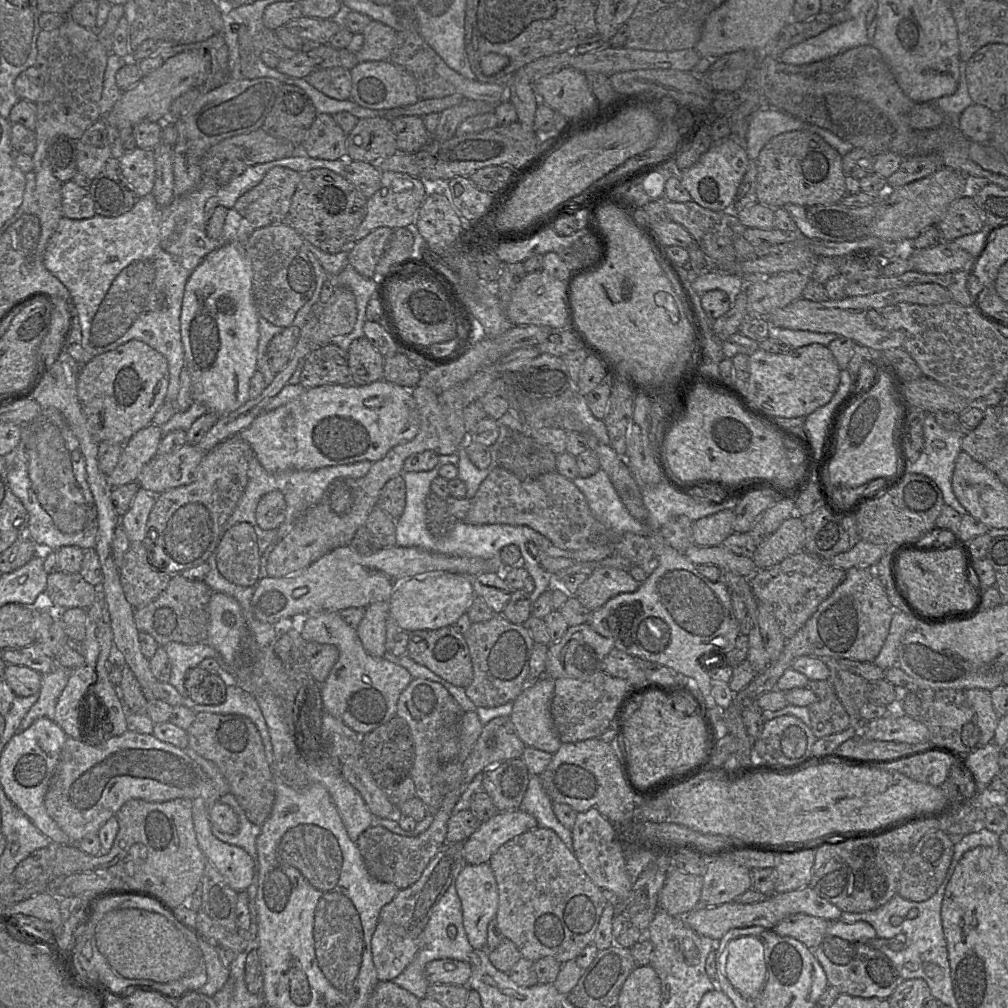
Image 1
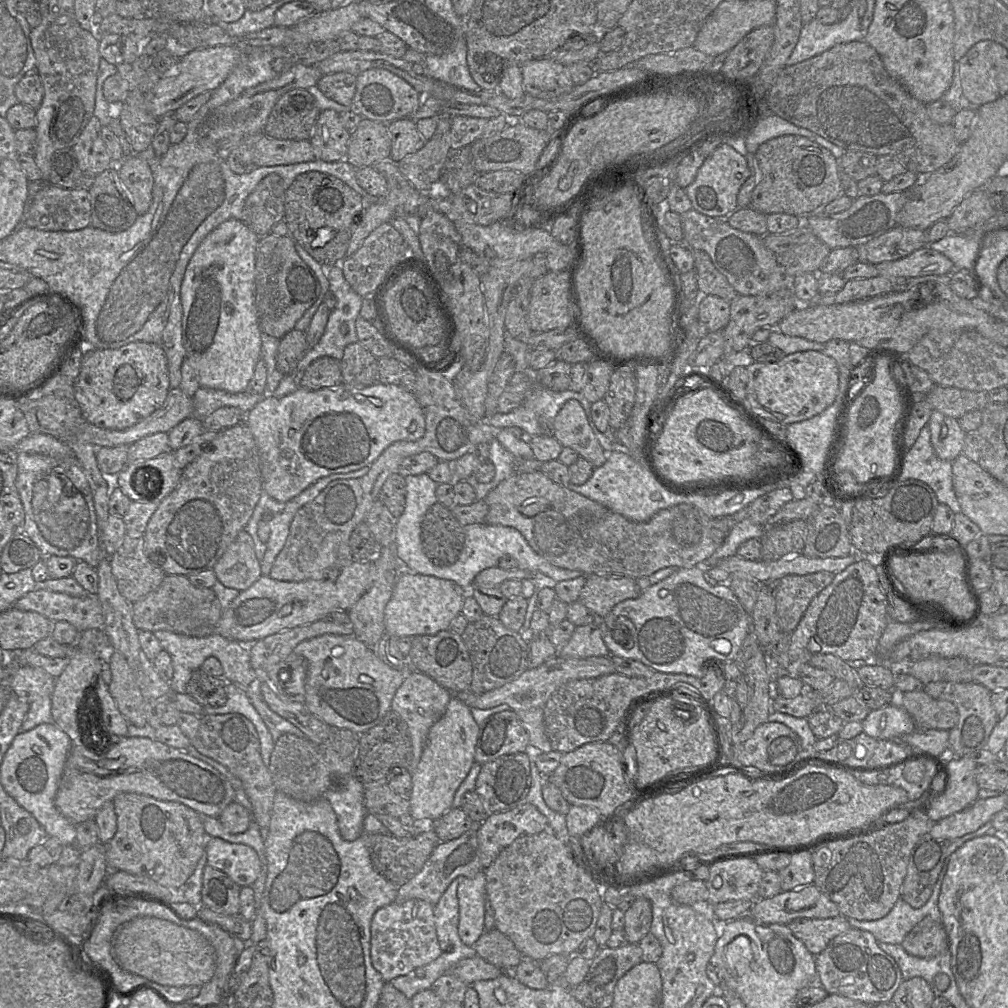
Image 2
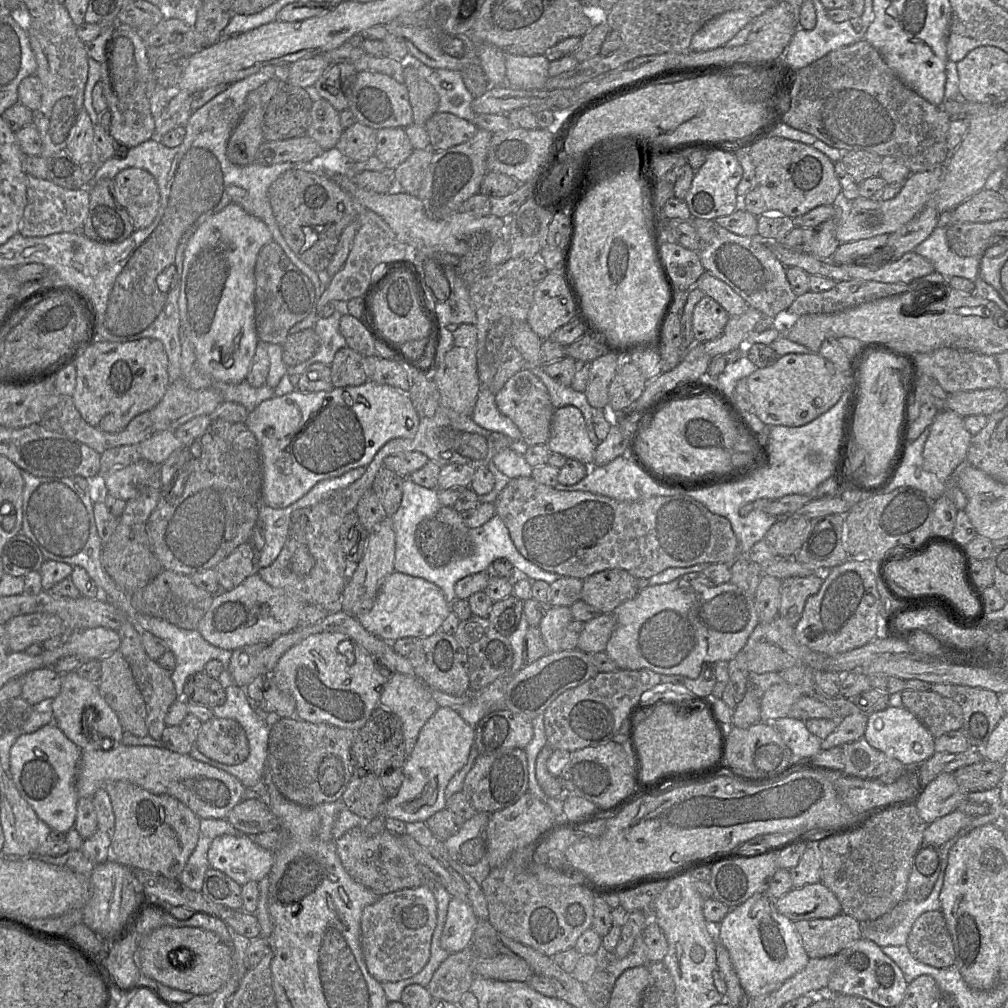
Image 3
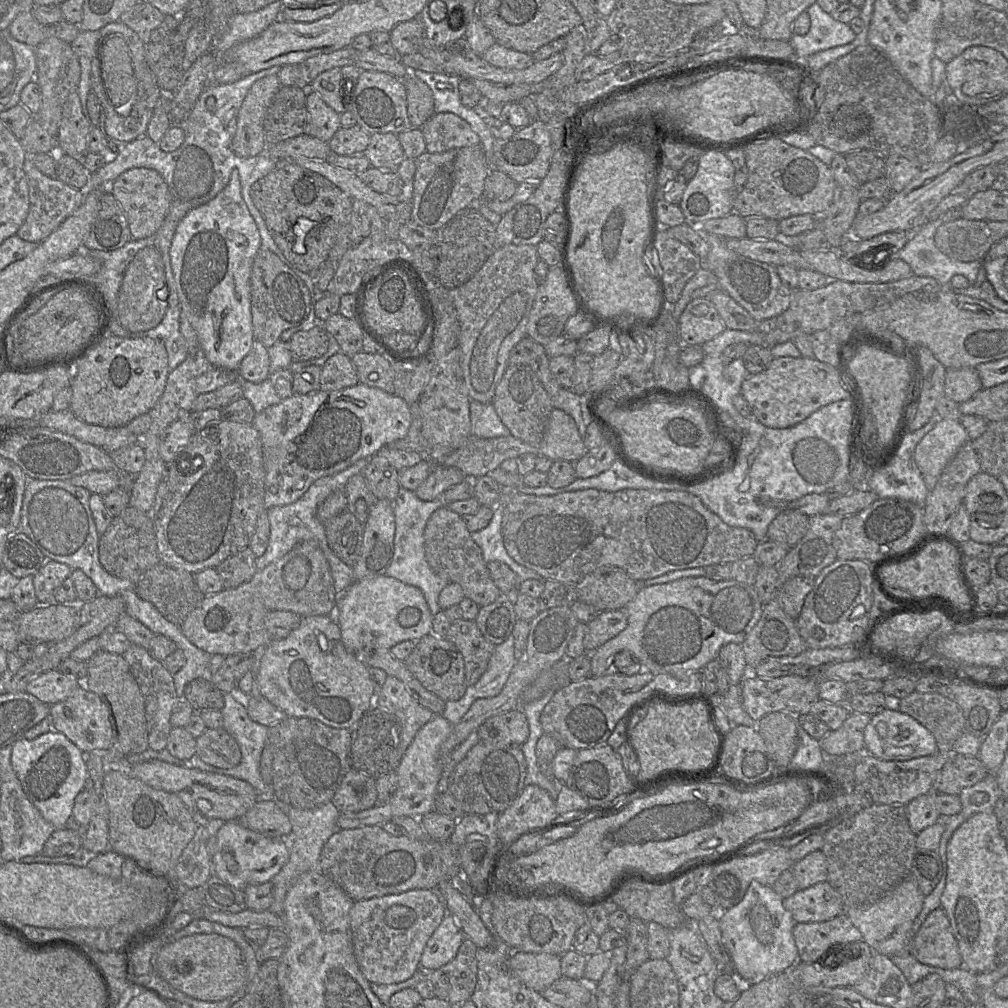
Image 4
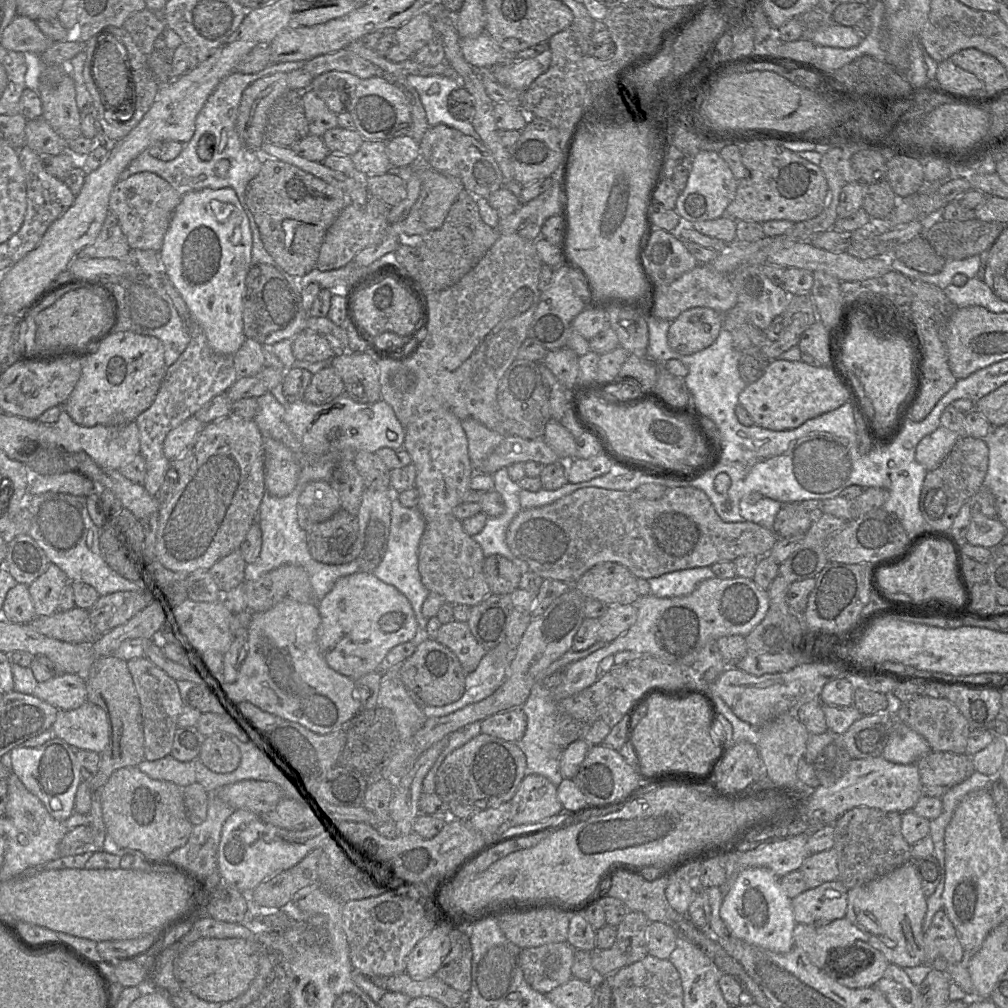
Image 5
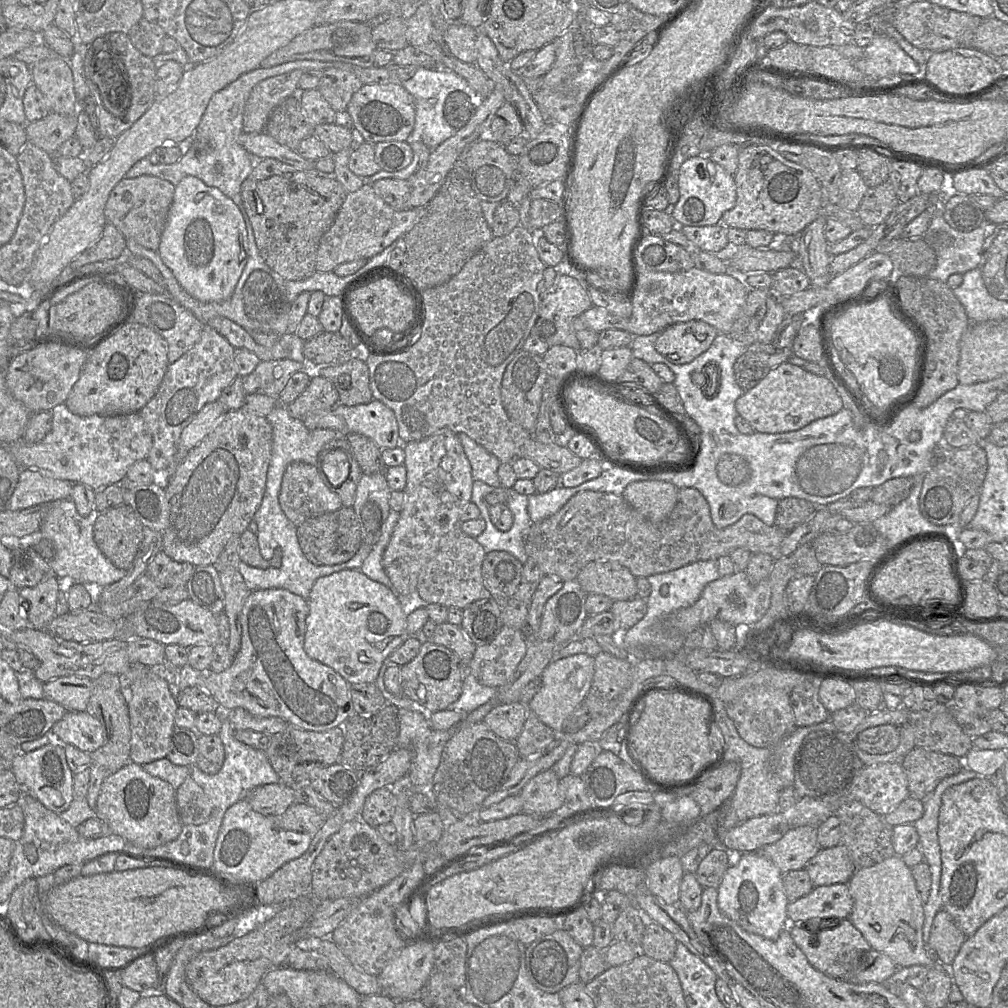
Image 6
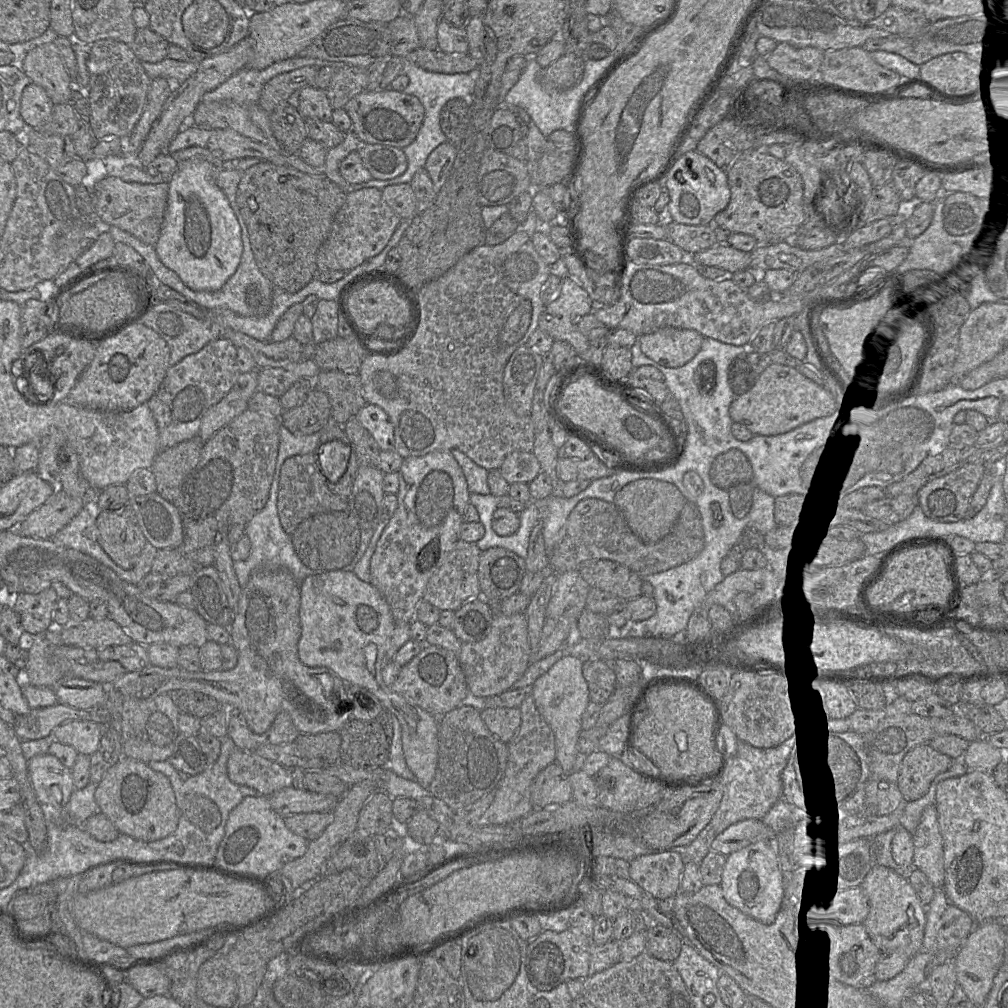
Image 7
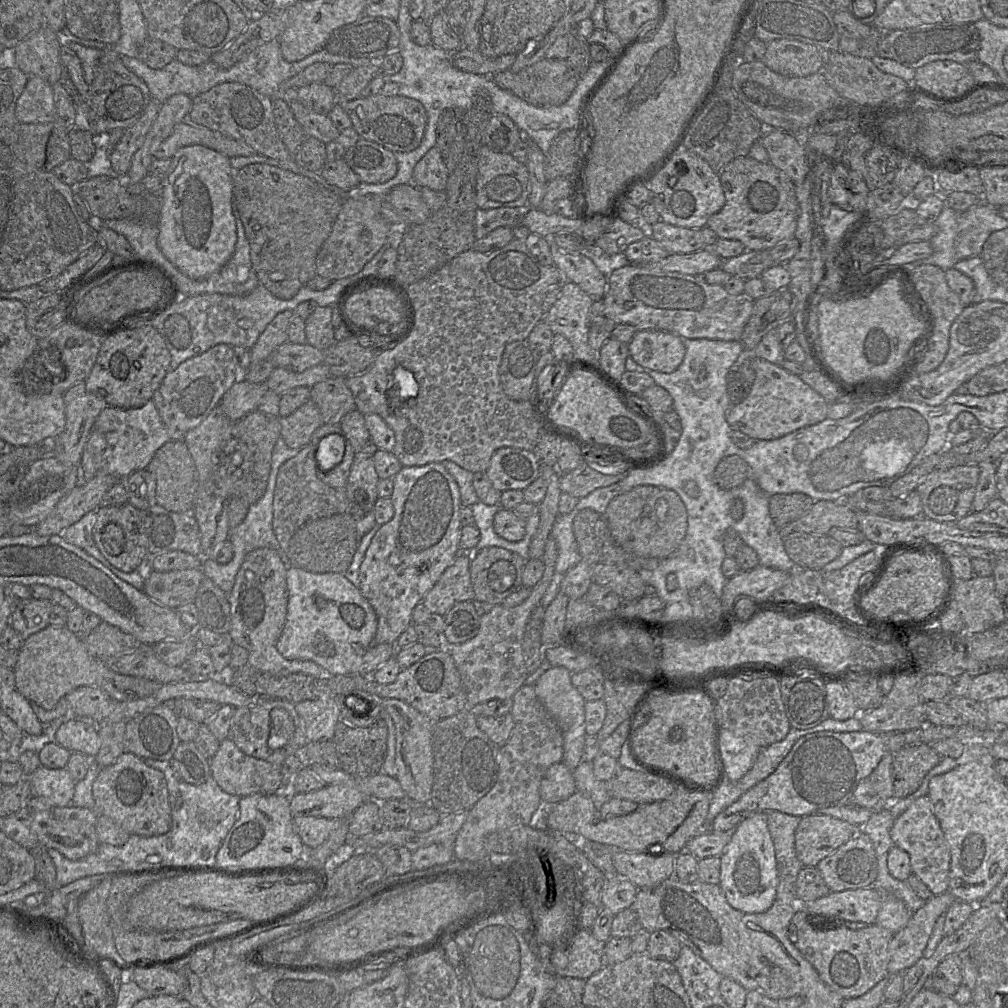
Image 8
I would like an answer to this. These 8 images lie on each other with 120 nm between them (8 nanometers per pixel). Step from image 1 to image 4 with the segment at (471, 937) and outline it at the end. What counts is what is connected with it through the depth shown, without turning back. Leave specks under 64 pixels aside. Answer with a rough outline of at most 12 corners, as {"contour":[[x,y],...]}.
{"contour":[[447,913],[424,947],[420,968],[456,956],[464,937]]}

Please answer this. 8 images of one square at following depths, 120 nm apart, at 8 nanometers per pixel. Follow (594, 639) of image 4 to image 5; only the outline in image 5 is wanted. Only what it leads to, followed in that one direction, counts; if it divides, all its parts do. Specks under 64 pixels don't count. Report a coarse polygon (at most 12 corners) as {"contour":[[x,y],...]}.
{"contour":[[611,605],[599,618],[598,642],[610,643],[637,619],[636,605]]}

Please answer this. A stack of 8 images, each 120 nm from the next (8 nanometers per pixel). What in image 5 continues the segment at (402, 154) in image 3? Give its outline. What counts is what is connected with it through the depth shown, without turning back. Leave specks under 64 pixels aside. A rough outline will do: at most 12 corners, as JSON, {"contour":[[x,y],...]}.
{"contour":[[364,140],[351,156],[364,176],[387,173],[386,142]]}

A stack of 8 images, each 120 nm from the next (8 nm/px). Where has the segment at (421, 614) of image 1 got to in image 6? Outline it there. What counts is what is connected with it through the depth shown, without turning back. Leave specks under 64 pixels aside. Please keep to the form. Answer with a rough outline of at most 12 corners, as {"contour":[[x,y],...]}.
{"contour":[[360,570],[317,579],[305,653],[376,682],[409,637],[399,596]]}

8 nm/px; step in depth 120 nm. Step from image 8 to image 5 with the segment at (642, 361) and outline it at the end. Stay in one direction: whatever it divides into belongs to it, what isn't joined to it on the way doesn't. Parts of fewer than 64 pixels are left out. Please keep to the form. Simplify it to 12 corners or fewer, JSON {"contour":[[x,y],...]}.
{"contour":[[705,307],[682,312],[667,341],[681,355],[711,346],[723,316]]}

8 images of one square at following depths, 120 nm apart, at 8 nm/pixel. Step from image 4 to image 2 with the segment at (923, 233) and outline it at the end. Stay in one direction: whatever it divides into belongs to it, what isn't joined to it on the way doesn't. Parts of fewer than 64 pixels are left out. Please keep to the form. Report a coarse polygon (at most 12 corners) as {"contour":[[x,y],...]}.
{"contour":[[949,233],[928,247],[950,259],[955,270],[972,271],[979,237]]}

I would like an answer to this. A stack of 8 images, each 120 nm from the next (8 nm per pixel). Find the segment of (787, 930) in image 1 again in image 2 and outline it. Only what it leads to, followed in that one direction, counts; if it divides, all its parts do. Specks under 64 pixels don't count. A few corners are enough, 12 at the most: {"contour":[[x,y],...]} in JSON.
{"contour":[[843,915],[787,926],[813,956],[851,928]]}

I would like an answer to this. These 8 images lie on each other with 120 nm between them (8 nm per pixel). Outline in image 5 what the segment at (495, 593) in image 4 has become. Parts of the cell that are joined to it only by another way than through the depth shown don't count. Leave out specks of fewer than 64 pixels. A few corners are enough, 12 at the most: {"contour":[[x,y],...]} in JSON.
{"contour":[[452,514],[426,524],[418,571],[445,603],[491,594],[481,547]]}

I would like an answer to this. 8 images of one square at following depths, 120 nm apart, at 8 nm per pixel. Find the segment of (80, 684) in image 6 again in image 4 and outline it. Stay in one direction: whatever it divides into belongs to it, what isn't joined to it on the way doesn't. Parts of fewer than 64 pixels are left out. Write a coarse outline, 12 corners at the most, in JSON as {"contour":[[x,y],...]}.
{"contour":[[49,670],[26,692],[52,705],[68,698],[82,681]]}

